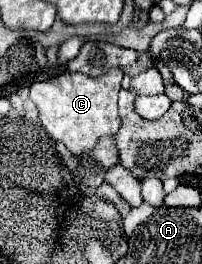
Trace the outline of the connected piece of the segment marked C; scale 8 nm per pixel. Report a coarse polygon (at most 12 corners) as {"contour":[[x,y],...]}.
{"contour":[[121,68],[31,84],[49,136],[73,154],[117,134]]}

